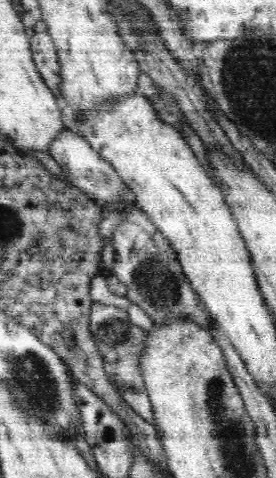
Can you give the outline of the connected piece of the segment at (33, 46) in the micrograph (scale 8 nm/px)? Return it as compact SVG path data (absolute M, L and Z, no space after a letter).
M43 19L34 24L34 33L30 38L30 49L41 79L55 93L55 97L59 98L61 84L59 68L61 67L59 67L56 46L53 44L53 39Z

